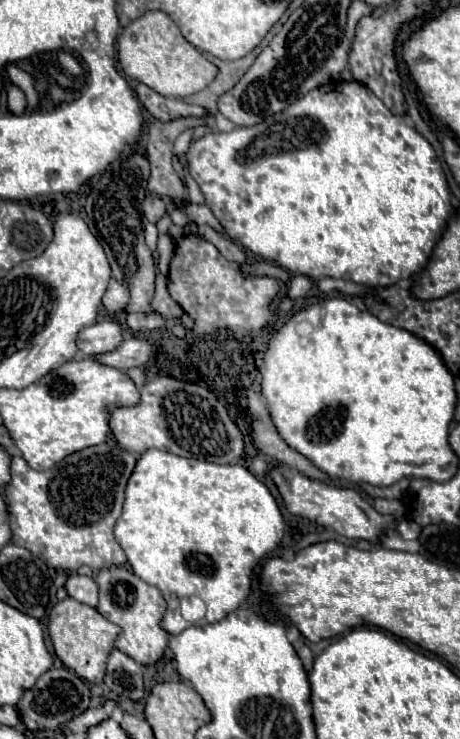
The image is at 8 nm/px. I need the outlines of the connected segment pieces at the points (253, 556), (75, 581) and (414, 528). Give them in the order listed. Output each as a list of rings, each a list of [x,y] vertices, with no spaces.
[[[147,450],[139,458],[125,490],[123,514],[115,524],[115,538],[123,546],[133,572],[159,588],[169,606],[163,618],[163,628],[169,634],[179,634],[189,626],[179,612],[179,600],[185,596],[199,596],[205,602],[205,622],[219,622],[225,614],[237,610],[249,596],[255,566],[279,546],[283,532],[285,522],[277,500],[247,468],[181,458],[161,450]]]
[[[75,574],[75,576],[71,576],[71,578],[67,580],[65,588],[67,588],[69,596],[75,598],[77,602],[83,602],[83,604],[93,606],[93,608],[97,606],[97,584],[95,584],[93,578]]]
[[[401,520],[397,530],[405,540],[417,540],[417,536],[421,534],[421,526],[417,522],[413,522],[413,520]]]

